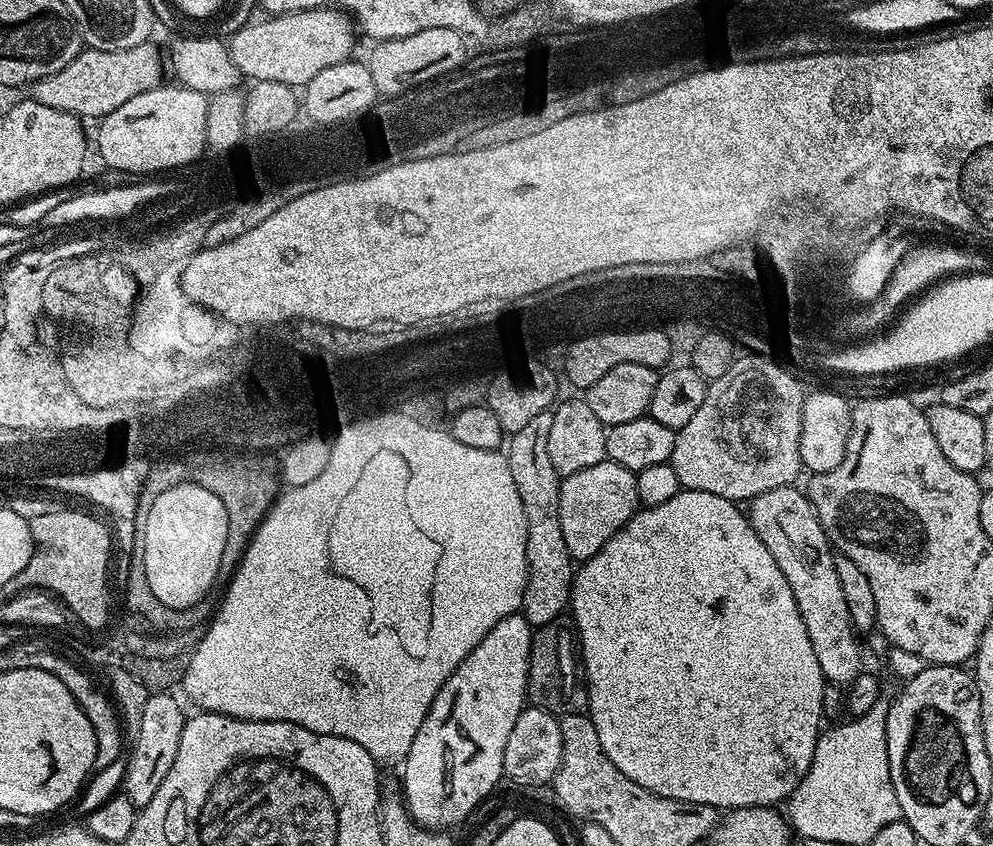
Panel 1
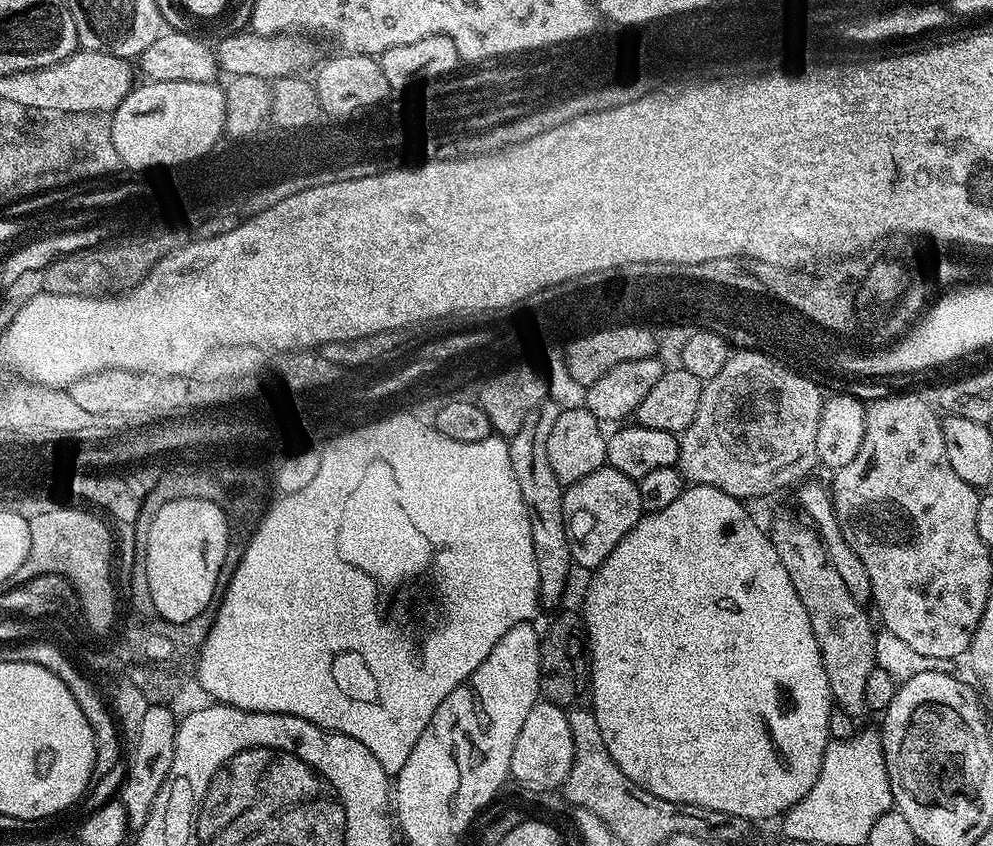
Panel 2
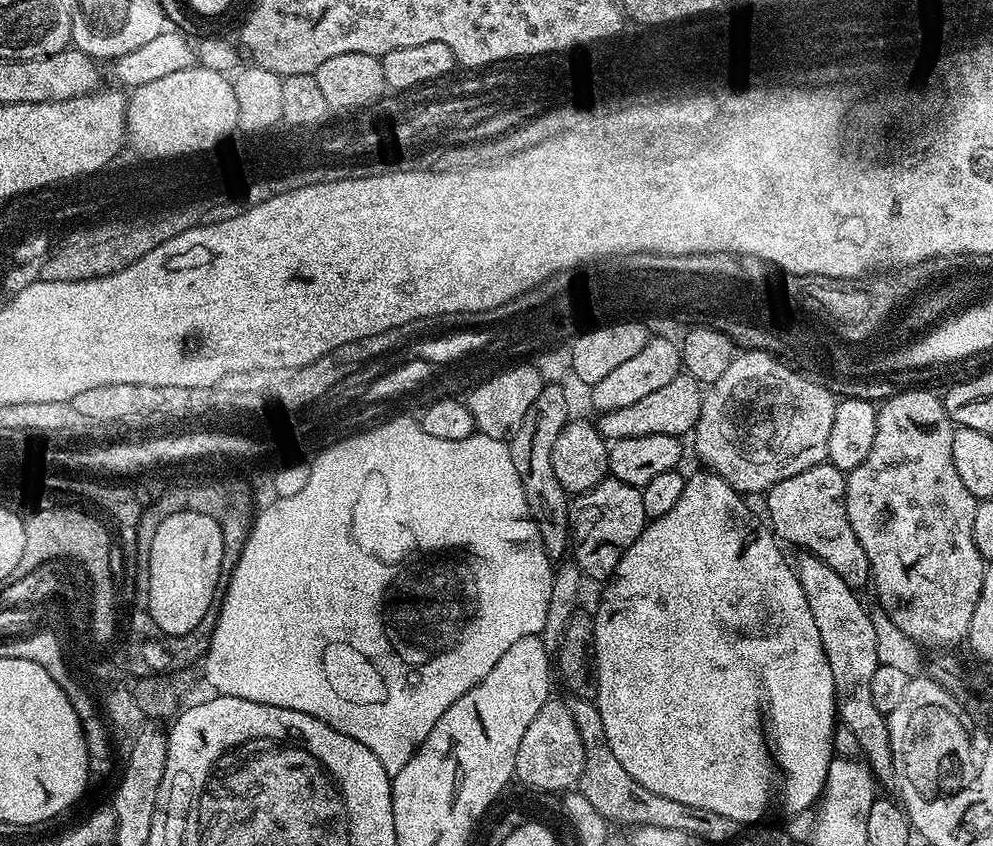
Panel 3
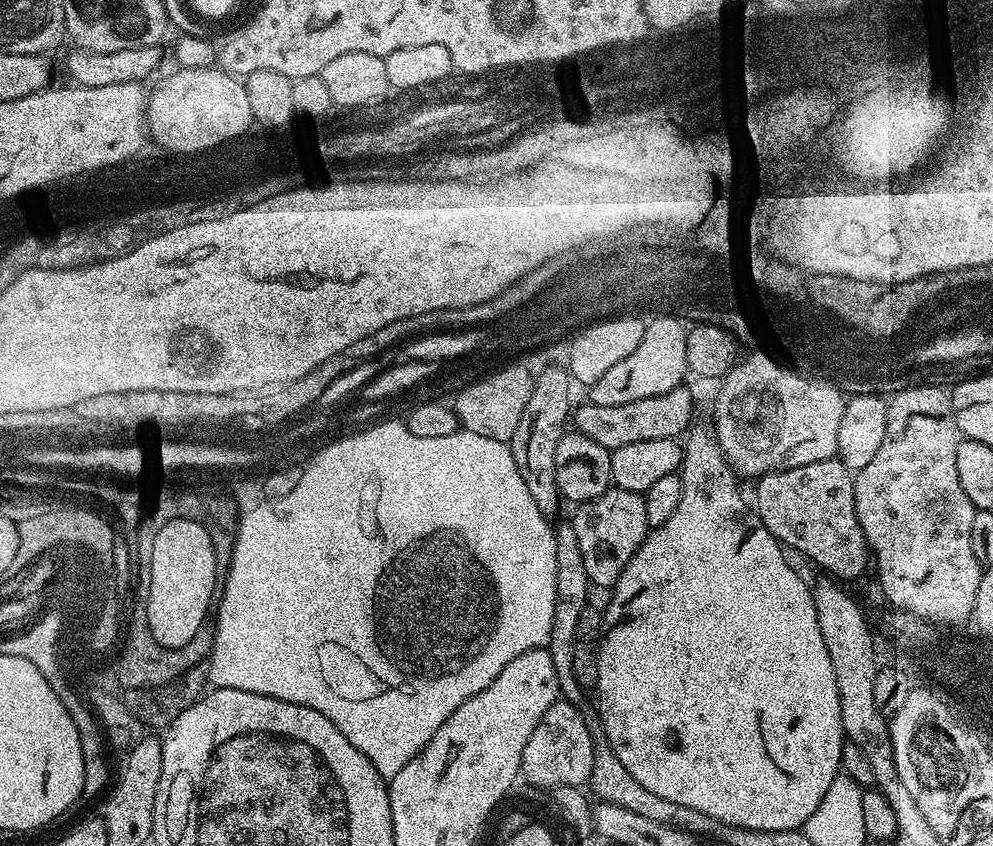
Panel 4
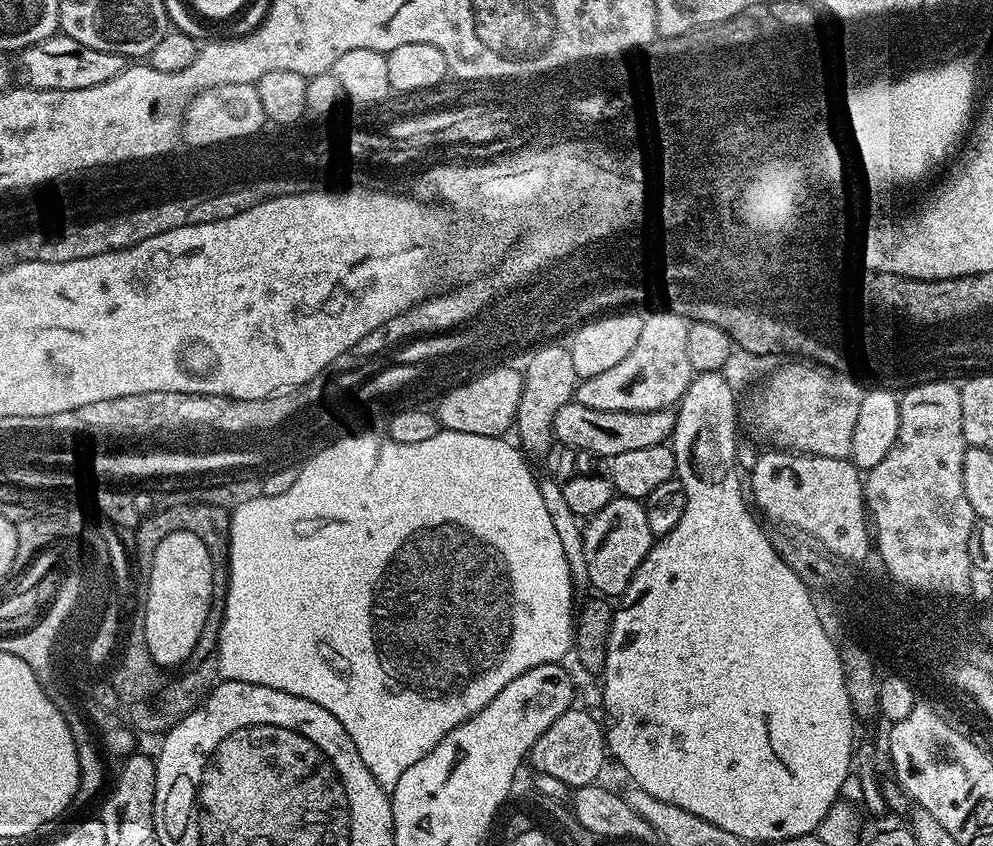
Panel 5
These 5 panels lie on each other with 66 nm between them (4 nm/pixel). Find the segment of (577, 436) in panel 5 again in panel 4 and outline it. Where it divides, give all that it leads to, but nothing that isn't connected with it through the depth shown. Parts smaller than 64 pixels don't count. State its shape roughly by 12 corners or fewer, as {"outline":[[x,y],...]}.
{"outline":[[688,386],[626,406],[591,402],[575,431],[614,449],[689,431]]}

